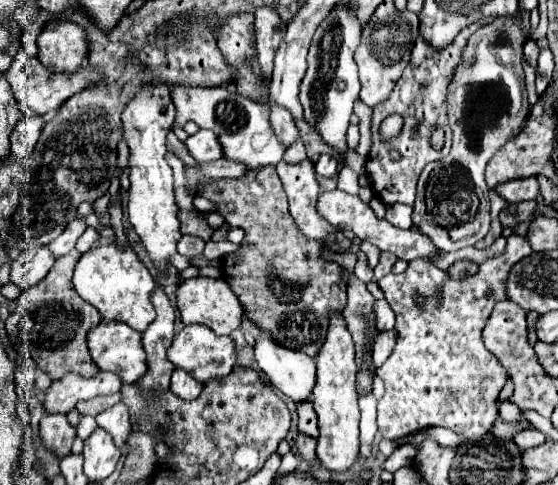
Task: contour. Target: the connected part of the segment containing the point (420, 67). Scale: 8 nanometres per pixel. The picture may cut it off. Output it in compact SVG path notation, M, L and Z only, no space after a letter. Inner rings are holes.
M482 18L470 26L466 26L466 30L462 30L454 42L450 46L446 46L444 50L432 50L432 46L418 36L410 62L404 70L404 74L400 76L400 80L396 82L392 94L388 96L388 100L380 102L374 110L372 110L372 148L370 148L370 158L372 162L388 162L390 158L390 150L396 150L400 154L400 160L396 164L366 164L366 174L370 178L370 188L374 192L376 198L380 198L386 206L402 202L408 206L414 206L414 198L416 198L416 182L420 172L424 170L424 166L444 158L450 152L450 144L452 144L452 132L448 130L448 118L446 118L446 92L448 92L448 84L452 80L452 74L456 70L456 64L462 60L462 50L468 42L468 38L480 30L482 26L490 24L494 18ZM390 114L400 114L404 118L404 130L398 138L390 140L388 144L380 142L380 134L378 134L378 126L380 122L390 116ZM434 126L442 126L446 130L446 144L440 152L432 150L430 145L431 131Z

